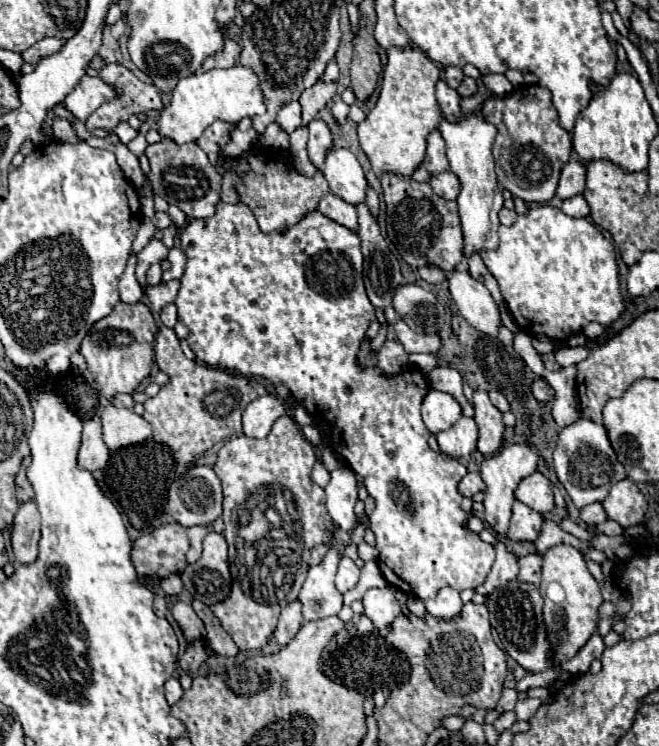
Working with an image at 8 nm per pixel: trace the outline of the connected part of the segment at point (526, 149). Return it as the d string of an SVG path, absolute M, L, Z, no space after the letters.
M522 85L504 99L488 97L484 115L498 127L492 151L500 185L526 203L550 201L556 193L560 171L572 155L572 135L560 127L550 91L540 85Z

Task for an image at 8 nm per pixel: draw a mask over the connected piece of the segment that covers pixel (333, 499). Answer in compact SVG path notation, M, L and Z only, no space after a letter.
M340 467L330 473L332 479L326 487L326 507L332 521L346 533L352 533L356 527L354 505L358 501L358 485L354 471Z

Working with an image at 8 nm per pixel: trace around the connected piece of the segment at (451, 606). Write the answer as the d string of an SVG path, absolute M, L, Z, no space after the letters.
M444 587L442 591L438 591L434 599L424 601L424 605L426 605L426 611L436 619L452 619L462 611L460 593L454 591L452 587Z

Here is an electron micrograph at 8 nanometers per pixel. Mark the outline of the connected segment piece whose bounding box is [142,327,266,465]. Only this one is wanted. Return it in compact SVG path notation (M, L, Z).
M162 327L156 337L156 363L160 371L170 375L170 383L160 387L156 397L150 397L144 407L144 419L154 429L154 439L170 447L176 463L192 463L198 455L202 455L212 445L230 439L232 435L242 431L242 411L256 395L264 395L264 387L256 387L244 375L232 375L224 369L208 367L196 361L186 359L180 349L180 341L176 333L168 327Z

